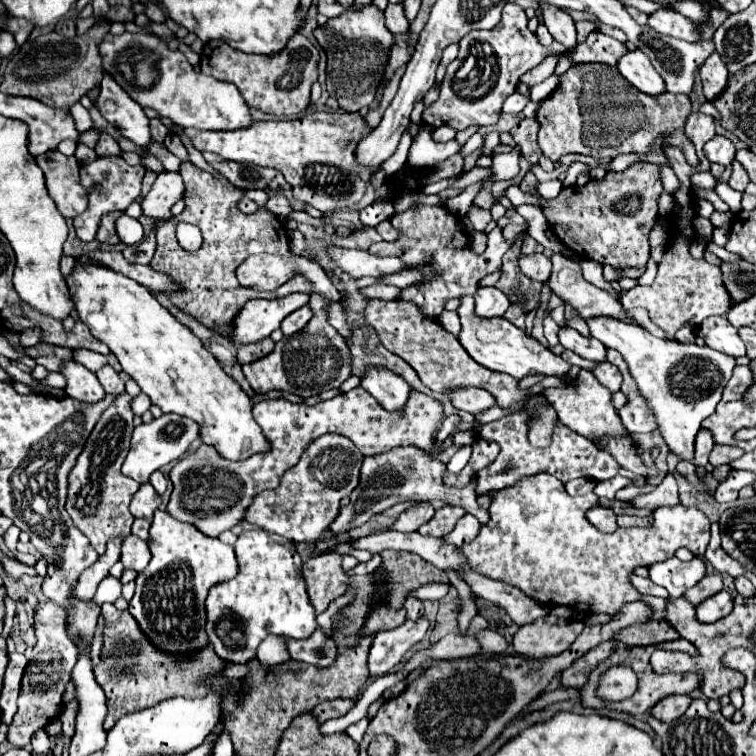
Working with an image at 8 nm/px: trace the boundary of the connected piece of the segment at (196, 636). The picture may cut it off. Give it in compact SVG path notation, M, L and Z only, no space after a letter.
M157 511L149 531L149 549L153 559L137 575L135 595L129 601L129 613L141 625L141 631L159 647L171 653L193 653L201 649L209 639L205 633L205 597L207 591L221 581L233 579L237 575L237 559L231 545L223 545L215 537L205 537L195 525L181 523L175 517L169 517L165 511Z

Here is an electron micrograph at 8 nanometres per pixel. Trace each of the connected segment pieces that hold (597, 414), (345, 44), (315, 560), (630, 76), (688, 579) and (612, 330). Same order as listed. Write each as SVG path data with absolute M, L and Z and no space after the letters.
M581 369L579 375L577 375L577 385L573 385L573 389L567 389L567 387L563 387L563 389L549 387L549 389L543 389L543 395L553 405L553 409L557 411L557 417L559 417L559 421L563 425L567 425L575 433L591 439L593 443L599 441L603 435L619 437L619 435L627 433L627 429L623 427L623 423L619 421L617 411L611 405L611 393L609 393L609 389L601 387L599 381L591 377L591 371Z
M371 5L361 9L349 7L339 17L329 19L325 25L319 25L313 31L317 43L327 53L327 91L335 97L345 111L361 111L363 107L371 107L377 89L383 81L383 73L391 55L391 47L395 43L393 33L385 27L385 13Z
M323 553L311 557L303 563L303 579L307 583L307 595L317 615L321 615L331 601L341 597L347 587L347 577L343 575L341 555Z
M639 49L627 51L621 61L617 61L617 69L633 87L647 95L659 95L665 91L665 81L655 71L649 57Z
M671 557L667 561L649 567L649 579L669 591L669 599L677 599L685 589L697 585L707 575L707 565L703 559L693 557L691 561L679 561Z
M591 317L587 325L595 339L607 349L619 351L627 361L629 373L653 411L669 451L681 461L695 463L695 437L703 419L715 411L735 367L735 359L721 351L713 351L707 345L683 345L679 341L653 337L641 325L617 321L615 317Z

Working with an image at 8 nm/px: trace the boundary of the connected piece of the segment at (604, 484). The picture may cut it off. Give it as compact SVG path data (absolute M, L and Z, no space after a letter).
M617 475L617 477L609 479L609 481L601 481L601 483L597 483L595 493L597 493L597 497L601 497L601 499L609 499L609 501L611 501L611 499L615 499L615 493L617 493L619 489L629 487L629 485L637 485L637 481Z

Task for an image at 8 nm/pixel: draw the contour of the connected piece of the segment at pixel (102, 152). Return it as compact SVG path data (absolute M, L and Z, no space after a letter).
M103 133L101 139L99 139L99 143L97 143L97 147L95 147L95 153L99 157L113 157L113 155L121 155L123 149L119 147L119 143L111 135Z

